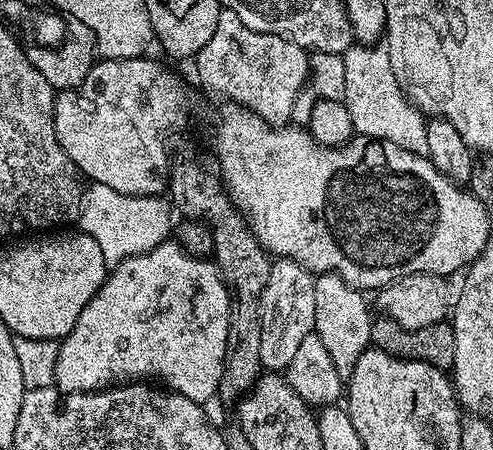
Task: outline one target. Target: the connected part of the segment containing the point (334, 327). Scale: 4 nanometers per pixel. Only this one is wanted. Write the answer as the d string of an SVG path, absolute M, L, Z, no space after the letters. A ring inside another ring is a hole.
M320 273L315 276L314 285L314 334L322 337L322 343L334 361L334 369L346 377L358 365L358 357L368 350L372 338L373 312L368 312L368 303L364 300L365 292L359 287L352 287L342 277L331 273Z

